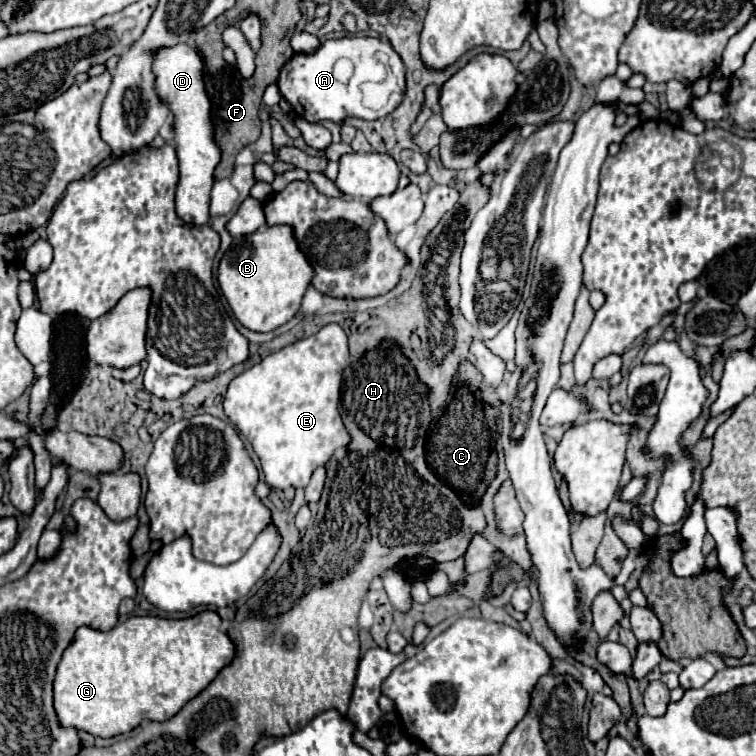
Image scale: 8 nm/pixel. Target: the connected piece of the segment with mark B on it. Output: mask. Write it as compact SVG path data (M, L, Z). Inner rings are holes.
M265 226L255 230L253 234L233 238L231 248L225 252L217 270L217 282L221 286L223 296L229 300L229 306L235 318L245 328L255 332L271 332L279 328L281 324L289 322L297 314L301 300L307 288L311 286L313 276L315 276L315 270L311 268L309 260L303 256L299 242L295 240L295 230L291 226Z

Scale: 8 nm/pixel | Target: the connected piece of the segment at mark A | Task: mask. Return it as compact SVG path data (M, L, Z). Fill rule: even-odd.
M341 38L341 40L323 42L319 50L315 50L313 54L293 56L283 66L281 80L277 82L277 86L281 86L281 94L295 108L295 114L307 122L325 122L325 120L343 122L345 118L351 118L351 116L357 116L363 120L377 120L393 112L403 100L405 74L403 74L403 62L391 44L385 44L379 38ZM377 54L381 54L383 60L375 60Z

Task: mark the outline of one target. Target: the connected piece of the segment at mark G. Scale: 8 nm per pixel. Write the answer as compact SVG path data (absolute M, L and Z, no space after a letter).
M203 610L183 620L131 616L109 632L81 626L57 666L53 688L59 722L61 726L73 726L93 736L111 738L131 732L143 720L169 720L183 704L187 704L187 700L193 700L207 684L211 684L219 674L219 668L231 662L231 656L235 656L235 644L231 644L227 632L221 630L221 618L213 610Z

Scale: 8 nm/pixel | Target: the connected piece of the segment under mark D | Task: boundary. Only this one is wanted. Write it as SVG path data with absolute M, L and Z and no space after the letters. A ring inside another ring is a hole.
M177 44L173 48L159 50L153 64L157 74L157 94L169 104L175 114L175 142L179 158L179 184L175 192L177 216L189 224L209 222L209 196L213 186L213 170L219 164L221 152L213 140L213 128L209 122L209 98L203 88L203 62L201 56L189 44Z

